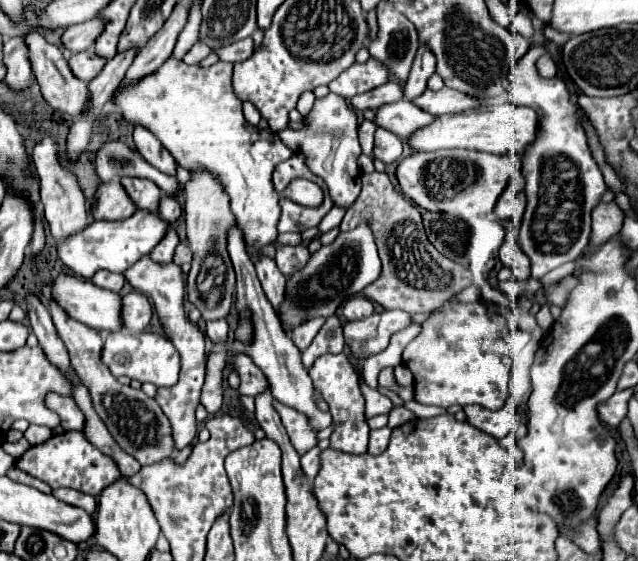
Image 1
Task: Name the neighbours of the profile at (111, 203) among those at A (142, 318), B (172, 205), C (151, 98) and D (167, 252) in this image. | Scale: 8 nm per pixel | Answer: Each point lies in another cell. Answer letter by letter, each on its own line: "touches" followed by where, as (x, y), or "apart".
A: apart
B: apart
C: apart
D: apart

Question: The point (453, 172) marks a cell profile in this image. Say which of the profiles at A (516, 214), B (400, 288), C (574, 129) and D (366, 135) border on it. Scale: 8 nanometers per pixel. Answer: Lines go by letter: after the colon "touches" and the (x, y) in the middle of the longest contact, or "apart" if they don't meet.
A: touches (497, 201)
B: touches (409, 199)
C: touches (521, 165)
D: apart

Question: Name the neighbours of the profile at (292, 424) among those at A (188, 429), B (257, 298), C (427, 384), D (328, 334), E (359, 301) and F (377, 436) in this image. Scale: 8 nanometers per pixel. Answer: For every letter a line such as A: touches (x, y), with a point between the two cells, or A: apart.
A: apart
B: touches (297, 412)
C: apart
D: apart
E: apart
F: apart

